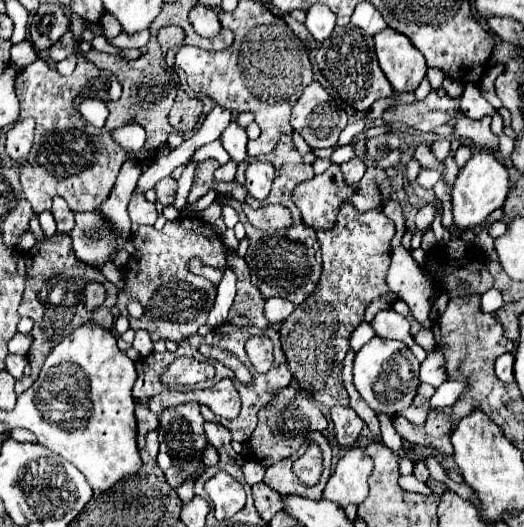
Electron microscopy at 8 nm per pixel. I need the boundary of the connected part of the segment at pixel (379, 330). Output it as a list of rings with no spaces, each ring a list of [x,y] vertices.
[[[392,308],[380,310],[372,320],[372,328],[382,338],[402,340],[404,344],[408,344],[408,348],[412,348],[412,352],[420,363],[426,359],[427,352],[414,342],[412,334],[410,334],[410,322],[404,316],[396,314]]]

